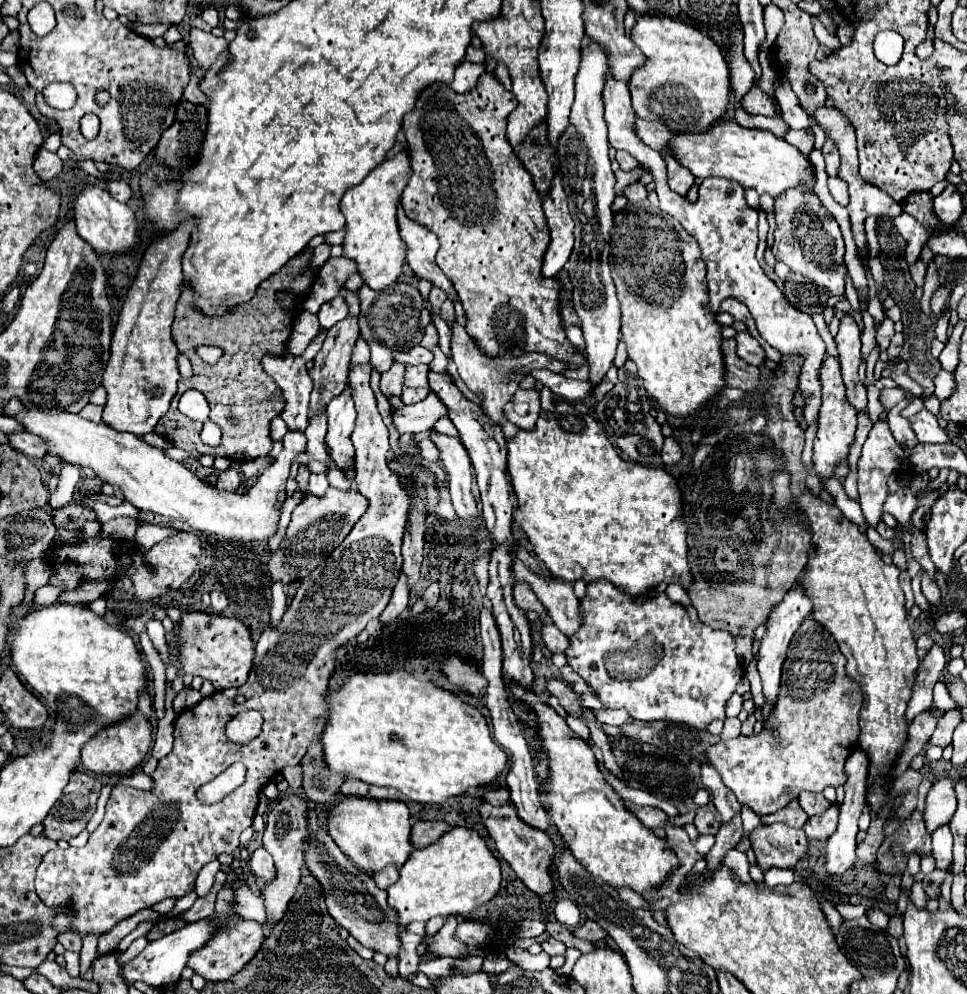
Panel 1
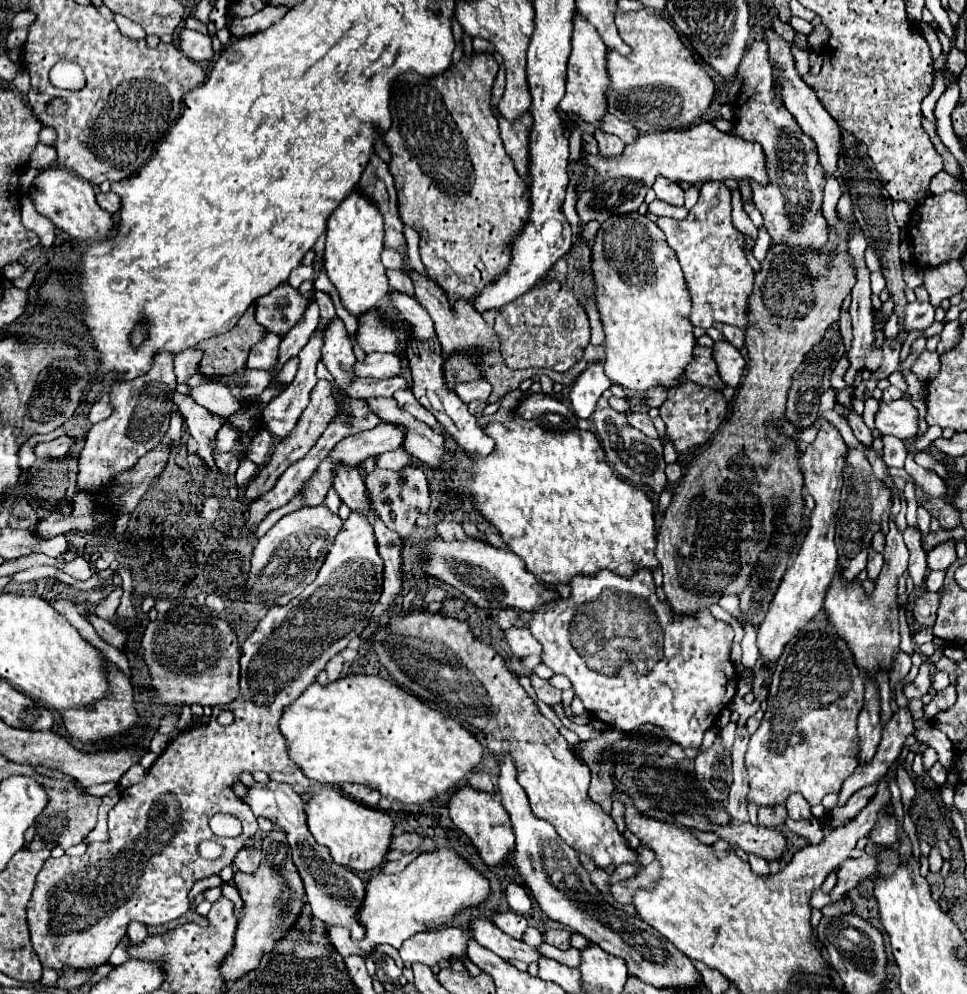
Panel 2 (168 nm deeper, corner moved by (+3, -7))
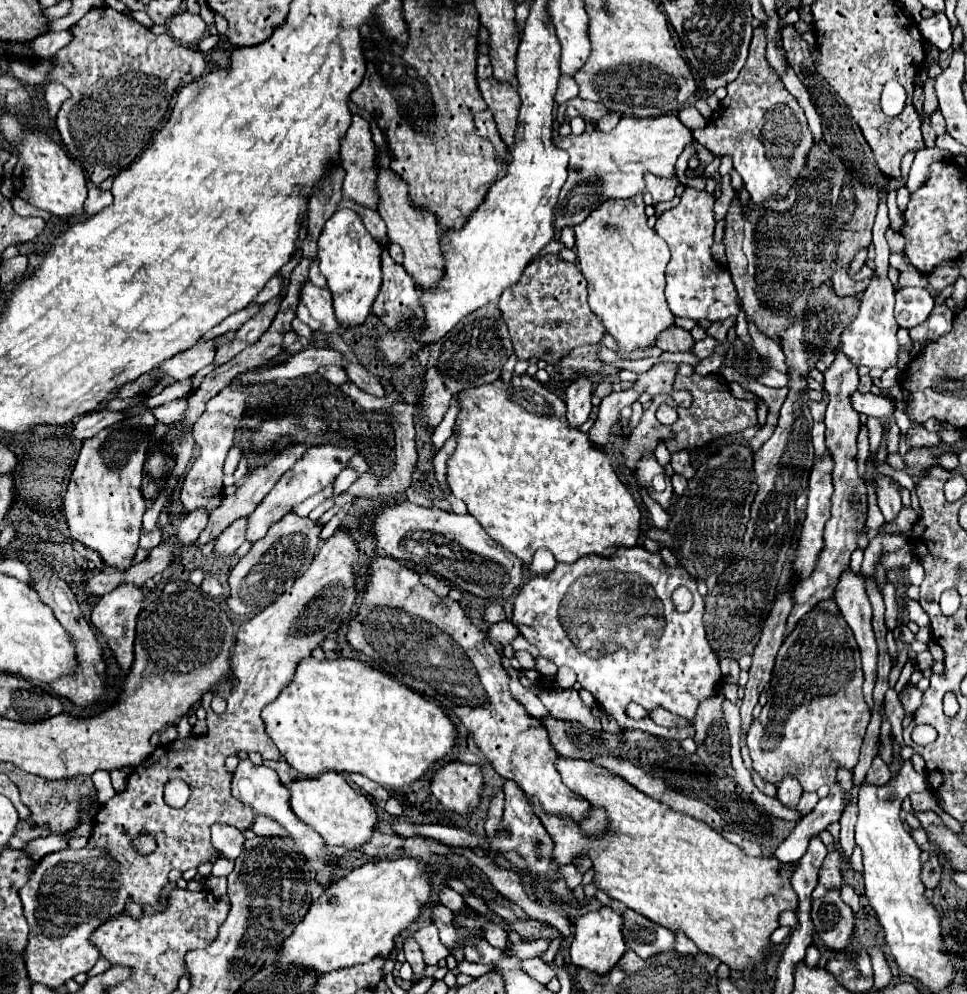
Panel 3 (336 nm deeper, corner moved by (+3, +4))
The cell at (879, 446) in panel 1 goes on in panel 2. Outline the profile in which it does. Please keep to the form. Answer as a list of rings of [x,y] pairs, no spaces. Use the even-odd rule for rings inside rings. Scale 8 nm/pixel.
[[[869,549],[869,563],[867,563],[867,579],[871,579],[873,583],[877,583],[877,575],[883,567],[883,555],[875,553],[873,549]]]

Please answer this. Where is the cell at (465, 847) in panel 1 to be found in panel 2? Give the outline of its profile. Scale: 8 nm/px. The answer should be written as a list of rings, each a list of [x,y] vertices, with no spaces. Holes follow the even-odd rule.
[[[437,849],[433,853],[421,853],[401,873],[387,875],[383,871],[371,875],[365,881],[365,897],[357,913],[357,921],[365,927],[365,937],[359,941],[351,939],[347,927],[327,927],[329,943],[341,957],[359,955],[367,959],[377,945],[391,945],[395,949],[415,933],[441,927],[465,907],[477,907],[489,895],[489,881],[479,875],[465,859],[453,849]]]

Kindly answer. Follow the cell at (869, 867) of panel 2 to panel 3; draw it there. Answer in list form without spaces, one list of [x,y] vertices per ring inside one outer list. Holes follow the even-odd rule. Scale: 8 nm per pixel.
[[[829,852],[821,872],[819,872],[819,884],[813,890],[813,898],[823,898],[827,890],[839,890],[841,888],[841,870],[843,870],[843,858],[841,852]]]

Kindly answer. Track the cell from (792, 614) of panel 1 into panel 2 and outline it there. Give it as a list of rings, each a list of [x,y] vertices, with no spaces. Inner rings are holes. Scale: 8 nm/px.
[[[823,421],[817,439],[805,449],[801,459],[805,489],[815,499],[815,509],[811,511],[809,531],[803,539],[803,545],[797,557],[793,559],[791,567],[787,569],[775,593],[775,599],[769,605],[769,613],[757,633],[757,647],[761,651],[761,661],[771,661],[771,665],[779,659],[783,645],[787,645],[787,641],[791,641],[791,637],[795,637],[795,633],[799,633],[799,629],[807,625],[821,611],[825,593],[837,571],[837,549],[833,537],[835,537],[835,509],[839,507],[839,493],[843,485],[841,477],[843,445],[845,441],[839,435],[839,431],[831,423]]]

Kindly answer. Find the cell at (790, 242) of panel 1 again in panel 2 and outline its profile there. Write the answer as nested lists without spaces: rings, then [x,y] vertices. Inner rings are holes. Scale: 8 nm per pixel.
[[[753,41],[737,75],[741,77],[743,87],[733,103],[733,129],[729,133],[763,147],[769,177],[767,185],[751,181],[753,205],[763,215],[763,225],[773,243],[811,245],[813,249],[821,249],[827,241],[827,221],[821,213],[825,171],[819,163],[815,141],[801,131],[795,117],[791,117],[775,97],[773,69],[767,61],[765,41]]]

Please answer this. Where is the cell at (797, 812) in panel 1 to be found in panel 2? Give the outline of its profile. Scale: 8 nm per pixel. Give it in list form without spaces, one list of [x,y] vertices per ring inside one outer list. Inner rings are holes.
[[[783,805],[759,807],[759,825],[763,825],[763,827],[779,827],[779,825],[783,825],[785,817],[787,817],[787,811]]]

